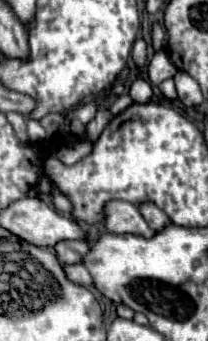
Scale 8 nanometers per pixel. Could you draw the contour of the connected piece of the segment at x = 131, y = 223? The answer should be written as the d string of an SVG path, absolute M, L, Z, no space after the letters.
M107 201L103 207L105 227L111 233L133 233L151 237L155 231L145 223L139 209L127 201Z

